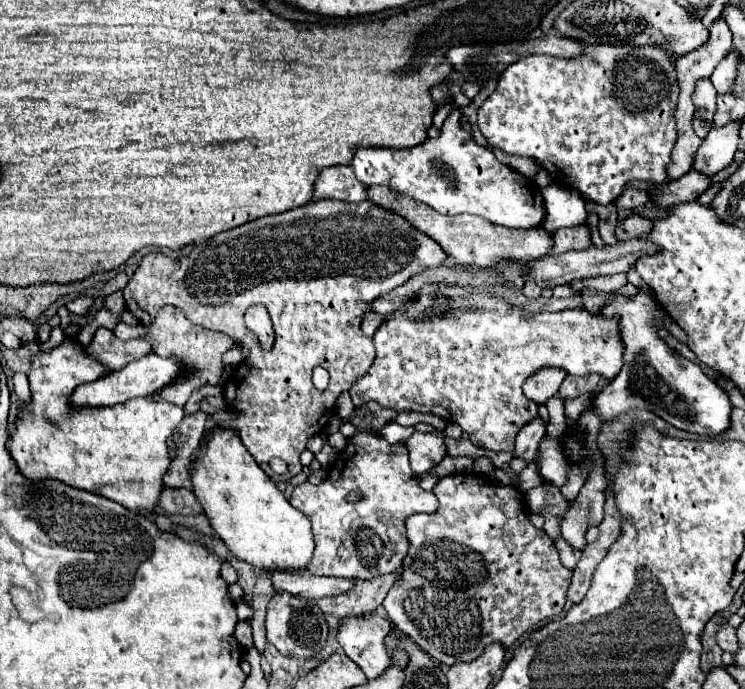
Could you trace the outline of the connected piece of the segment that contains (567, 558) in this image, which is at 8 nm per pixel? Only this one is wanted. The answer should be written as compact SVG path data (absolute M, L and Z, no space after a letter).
M558 537L558 539L554 541L554 547L556 547L558 553L560 553L560 561L562 561L568 569L572 569L572 567L578 563L578 559L580 559L580 551L574 549L574 547L570 547L562 537Z

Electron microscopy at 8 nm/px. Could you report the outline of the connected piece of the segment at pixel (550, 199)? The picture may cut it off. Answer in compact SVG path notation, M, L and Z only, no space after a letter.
M552 183L546 189L542 189L542 197L546 203L544 227L548 231L560 227L586 225L586 201L578 191Z

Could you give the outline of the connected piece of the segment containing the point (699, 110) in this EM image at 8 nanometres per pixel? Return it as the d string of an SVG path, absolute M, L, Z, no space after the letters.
M706 77L706 79L698 79L696 83L696 89L692 93L692 101L696 105L696 117L698 119L712 119L714 117L714 111L716 111L716 89L712 85L712 81Z

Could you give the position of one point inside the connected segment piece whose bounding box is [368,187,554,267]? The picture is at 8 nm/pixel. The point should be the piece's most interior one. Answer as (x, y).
(469, 240)

